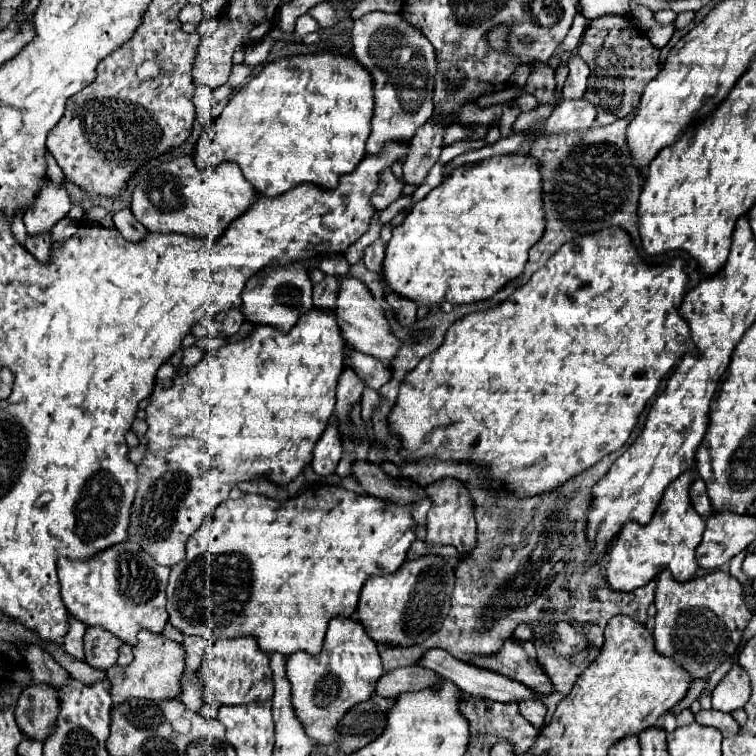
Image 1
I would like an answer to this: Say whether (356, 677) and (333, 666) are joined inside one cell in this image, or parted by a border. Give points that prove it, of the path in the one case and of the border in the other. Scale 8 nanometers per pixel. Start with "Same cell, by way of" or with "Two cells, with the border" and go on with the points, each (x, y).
Same cell, by way of (345, 671)

